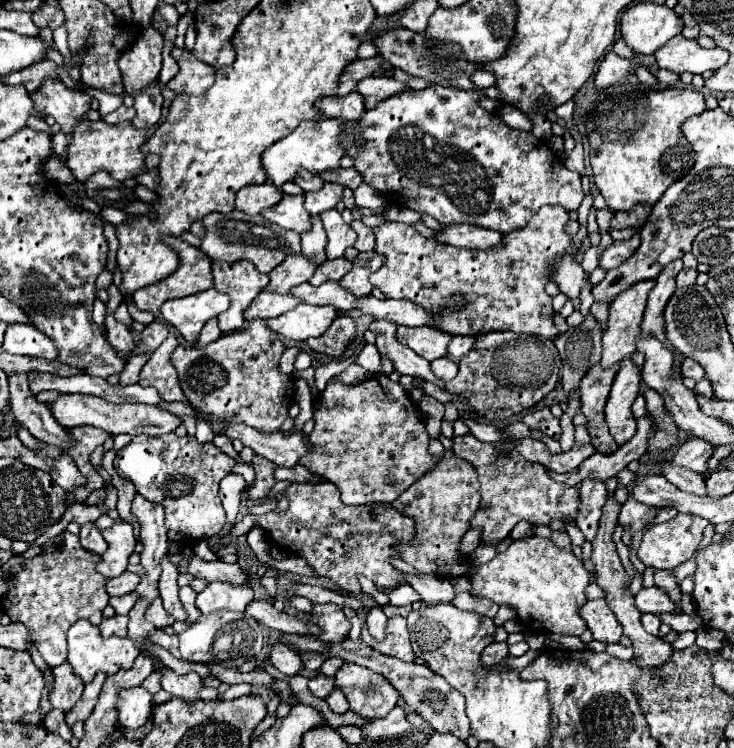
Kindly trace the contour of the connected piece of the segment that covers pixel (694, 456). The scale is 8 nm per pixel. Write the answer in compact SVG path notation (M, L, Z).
M692 438L692 440L686 440L678 452L674 454L674 458L670 460L672 464L676 466L682 466L682 468L688 468L688 470L694 470L694 472L706 472L706 462L712 454L712 444L700 440L700 438Z

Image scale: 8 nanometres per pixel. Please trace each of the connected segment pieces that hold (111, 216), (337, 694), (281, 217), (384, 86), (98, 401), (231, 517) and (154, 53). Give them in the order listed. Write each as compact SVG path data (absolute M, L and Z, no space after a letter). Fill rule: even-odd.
M102 208L102 216L104 216L104 220L106 220L106 222L116 224L116 226L120 226L120 224L122 224L122 220L132 218L130 214L126 214L124 210L118 210L118 208Z
M334 688L330 692L330 696L326 698L326 702L328 702L332 712L340 712L342 714L342 712L348 710L348 700L346 700L346 696L344 696L344 692L340 688Z
M284 194L276 206L262 210L262 218L272 224L278 224L282 228L294 230L298 234L308 232L312 228L310 214L304 210L304 196Z
M372 76L372 78L364 78L364 82L360 82L360 86L356 88L356 92L364 94L368 106L366 110L374 108L378 102L382 102L384 98L392 98L392 96L398 96L402 92L406 92L408 86L394 80L394 78L388 78L388 76Z
M66 394L60 396L56 402L50 402L50 410L56 418L56 422L64 428L72 428L72 426L96 426L102 428L106 432L110 432L112 436L118 434L130 434L130 436L138 436L138 434L148 434L148 436L162 436L168 432L174 432L178 426L182 426L182 420L158 406L146 406L146 404L112 404L106 402L104 398L98 396L88 396L88 394Z
M228 474L220 482L220 500L222 500L222 506L226 510L226 520L230 524L236 522L242 488L244 488L244 482L242 482L242 478L236 478L236 474Z
M152 26L142 30L130 50L124 50L118 60L126 94L148 88L162 68L162 34Z

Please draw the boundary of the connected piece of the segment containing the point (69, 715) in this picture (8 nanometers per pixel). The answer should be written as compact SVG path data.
M96 674L96 678L86 684L82 698L76 702L76 706L74 706L72 710L66 712L66 722L68 722L68 726L72 726L72 724L78 722L78 720L84 722L84 720L92 714L92 710L94 710L94 706L96 706L96 702L98 702L98 696L100 696L100 690L102 690L104 680L106 680L106 674Z

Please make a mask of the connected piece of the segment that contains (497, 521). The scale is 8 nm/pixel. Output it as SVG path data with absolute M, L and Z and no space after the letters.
M472 434L454 436L452 452L464 460L468 460L480 480L482 502L480 508L470 518L470 528L480 528L480 542L484 544L498 544L502 542L510 530L520 522L526 520L534 526L544 524L548 526L552 520L570 520L574 522L580 508L580 492L578 486L568 486L564 482L556 482L550 478L550 472L536 462L528 462L518 454L512 442L500 444L486 444L476 440Z

